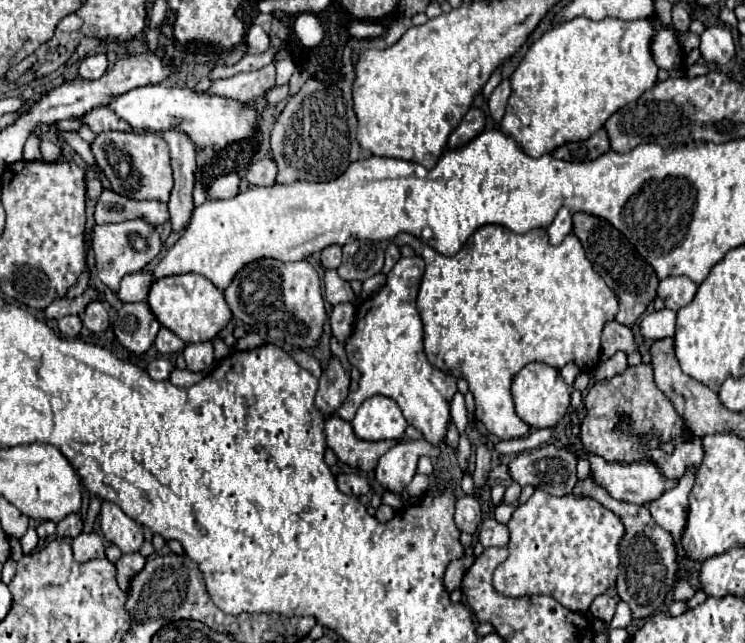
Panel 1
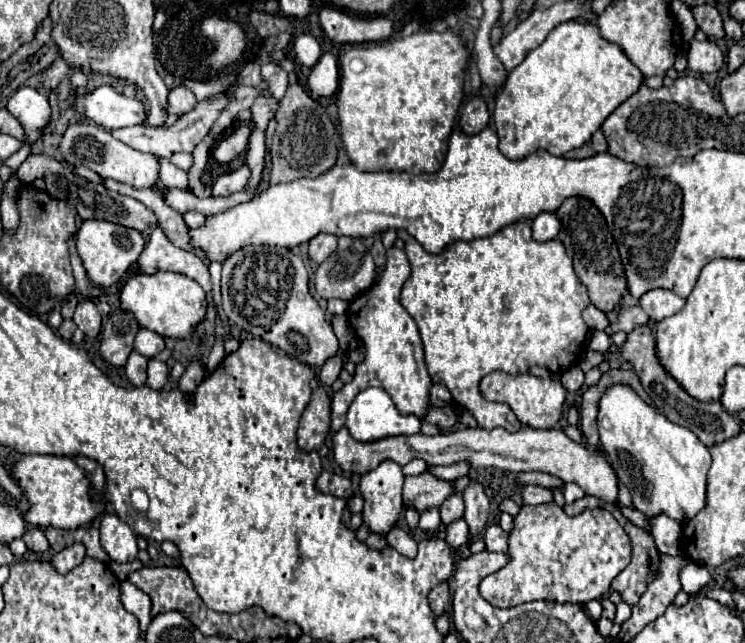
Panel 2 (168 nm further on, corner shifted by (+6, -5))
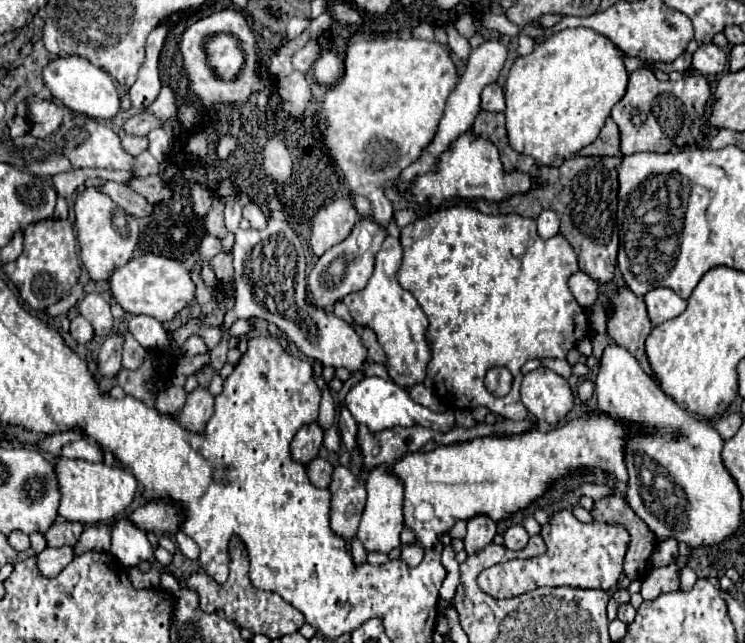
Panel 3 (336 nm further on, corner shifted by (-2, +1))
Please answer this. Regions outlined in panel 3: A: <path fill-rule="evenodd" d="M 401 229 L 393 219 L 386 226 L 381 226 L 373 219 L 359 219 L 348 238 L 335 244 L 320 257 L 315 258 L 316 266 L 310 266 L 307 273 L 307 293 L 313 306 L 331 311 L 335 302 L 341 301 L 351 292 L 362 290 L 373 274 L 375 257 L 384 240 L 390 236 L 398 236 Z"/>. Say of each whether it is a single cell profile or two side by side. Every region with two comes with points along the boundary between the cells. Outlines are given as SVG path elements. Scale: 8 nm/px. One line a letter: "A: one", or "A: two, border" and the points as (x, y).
A: one

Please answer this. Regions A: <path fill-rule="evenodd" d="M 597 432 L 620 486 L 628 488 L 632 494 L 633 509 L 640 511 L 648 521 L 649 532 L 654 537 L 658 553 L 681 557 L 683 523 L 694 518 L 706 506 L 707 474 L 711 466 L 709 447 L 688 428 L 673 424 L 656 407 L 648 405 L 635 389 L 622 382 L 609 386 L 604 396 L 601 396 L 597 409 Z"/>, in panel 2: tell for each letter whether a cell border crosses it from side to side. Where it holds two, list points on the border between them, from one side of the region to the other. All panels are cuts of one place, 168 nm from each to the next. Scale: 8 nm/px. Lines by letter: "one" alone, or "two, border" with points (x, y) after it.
A: two, border (645, 517), (663, 513), (682, 523)

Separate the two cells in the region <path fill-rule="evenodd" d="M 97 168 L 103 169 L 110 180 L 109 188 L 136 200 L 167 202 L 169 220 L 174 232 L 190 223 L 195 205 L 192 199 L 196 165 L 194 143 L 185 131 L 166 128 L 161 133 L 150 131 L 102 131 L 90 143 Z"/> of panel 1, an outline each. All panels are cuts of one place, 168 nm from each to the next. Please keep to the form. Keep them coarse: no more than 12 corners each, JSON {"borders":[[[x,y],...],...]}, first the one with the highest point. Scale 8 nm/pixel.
{"borders":[[[185,131],[161,132],[170,149],[173,187],[167,200],[174,232],[190,223],[196,165]],[[102,131],[90,143],[109,188],[167,202],[170,149],[161,133]]]}

